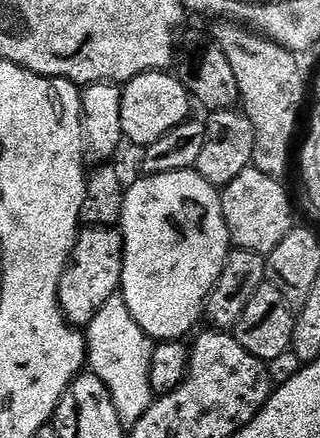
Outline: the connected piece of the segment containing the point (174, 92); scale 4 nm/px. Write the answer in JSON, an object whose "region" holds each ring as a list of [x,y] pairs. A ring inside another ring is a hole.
{"region":[[[153,70],[150,74],[140,74],[124,83],[121,105],[123,132],[125,138],[139,148],[149,147],[177,126],[186,125],[191,95],[180,77],[173,75],[172,78],[171,75],[169,72]]]}

